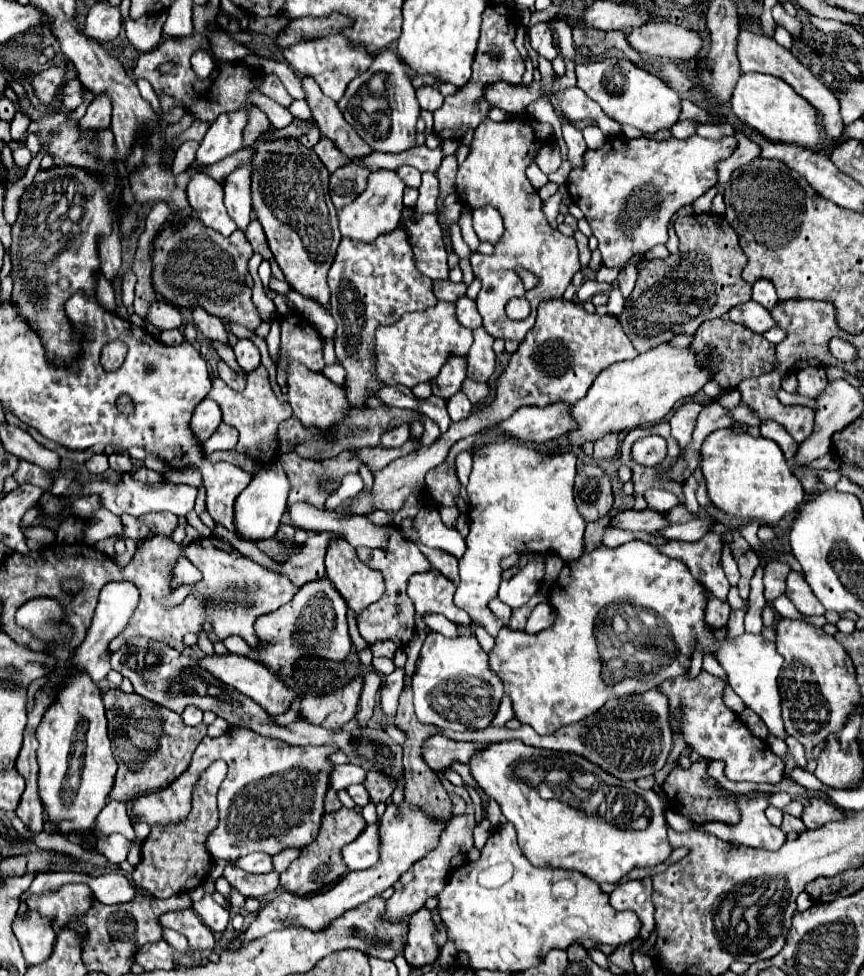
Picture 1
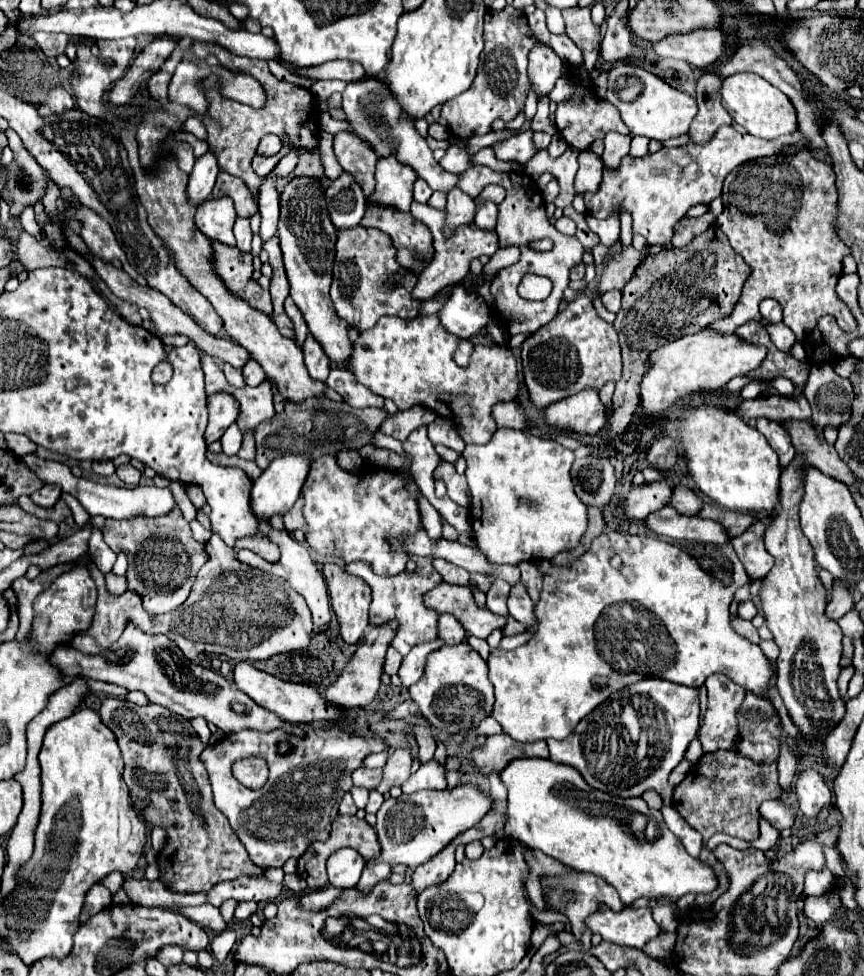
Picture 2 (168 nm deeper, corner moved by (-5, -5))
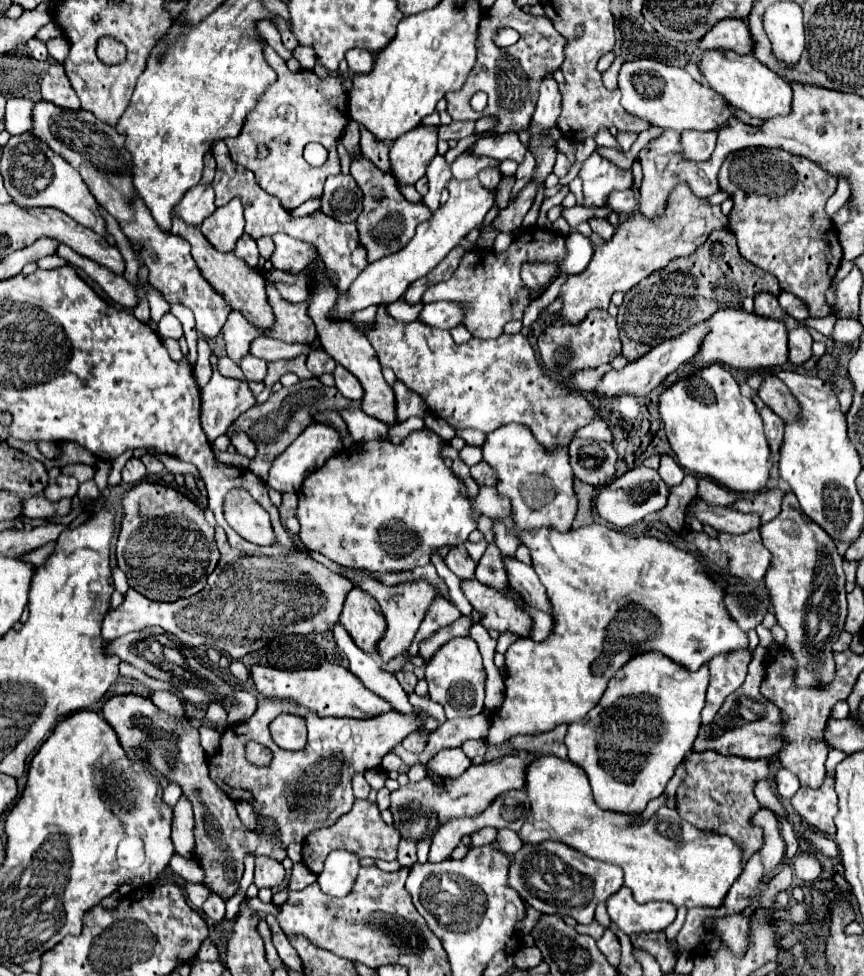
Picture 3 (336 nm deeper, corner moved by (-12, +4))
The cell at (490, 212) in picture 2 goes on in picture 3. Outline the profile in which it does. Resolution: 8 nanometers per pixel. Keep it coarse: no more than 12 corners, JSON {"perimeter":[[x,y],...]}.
{"perimeter":[[488,168],[480,172],[484,188],[494,190],[500,182],[500,170]]}

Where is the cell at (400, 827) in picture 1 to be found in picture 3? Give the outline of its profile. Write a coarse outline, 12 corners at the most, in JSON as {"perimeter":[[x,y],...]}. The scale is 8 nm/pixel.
{"perimeter":[[536,754],[470,766],[458,778],[424,778],[390,794],[404,840],[482,814],[524,786]]}

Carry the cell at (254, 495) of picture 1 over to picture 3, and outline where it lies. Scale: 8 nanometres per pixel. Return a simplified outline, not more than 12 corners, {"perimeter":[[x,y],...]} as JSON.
{"perimeter":[[326,424],[308,426],[272,462],[268,486],[298,492],[342,450]]}

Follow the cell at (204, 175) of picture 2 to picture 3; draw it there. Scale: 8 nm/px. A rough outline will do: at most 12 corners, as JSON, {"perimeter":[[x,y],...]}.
{"perimeter":[[196,184],[174,212],[196,226],[216,210],[212,184]]}

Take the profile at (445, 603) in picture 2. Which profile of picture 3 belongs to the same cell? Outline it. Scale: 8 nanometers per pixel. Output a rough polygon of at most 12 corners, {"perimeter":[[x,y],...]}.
{"perimeter":[[462,580],[482,626],[528,636],[528,616],[510,594]]}

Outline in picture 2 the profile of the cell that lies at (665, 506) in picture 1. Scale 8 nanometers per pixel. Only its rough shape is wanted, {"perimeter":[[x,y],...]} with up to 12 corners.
{"perimeter":[[689,487],[673,489],[671,505],[683,515],[699,515],[703,499]]}

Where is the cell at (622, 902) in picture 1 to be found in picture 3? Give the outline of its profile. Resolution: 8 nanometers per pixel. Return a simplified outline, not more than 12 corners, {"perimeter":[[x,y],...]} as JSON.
{"perimeter":[[560,842],[524,844],[510,884],[544,914],[594,922],[622,870]]}

